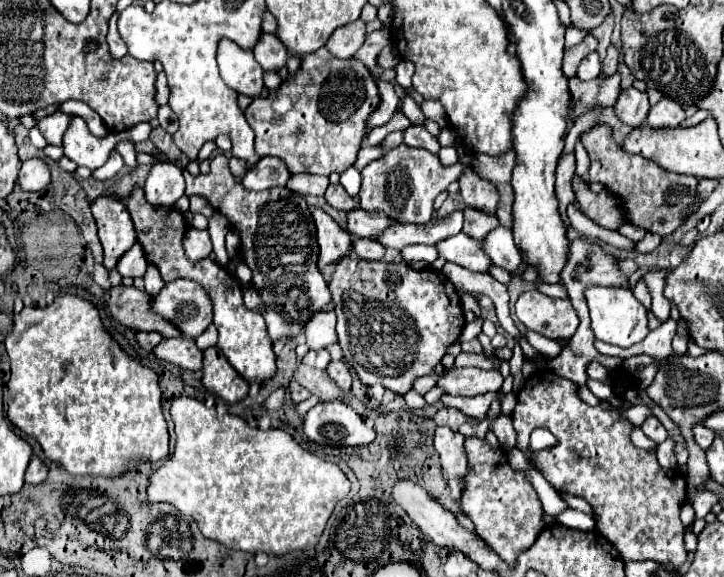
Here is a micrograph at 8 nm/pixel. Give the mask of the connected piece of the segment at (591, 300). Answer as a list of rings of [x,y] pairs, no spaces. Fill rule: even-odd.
[[[590,287],[586,289],[586,301],[590,309],[592,319],[592,331],[596,339],[618,345],[618,347],[632,347],[634,343],[640,343],[648,333],[648,319],[646,319],[646,307],[632,295],[632,289],[628,287]]]

